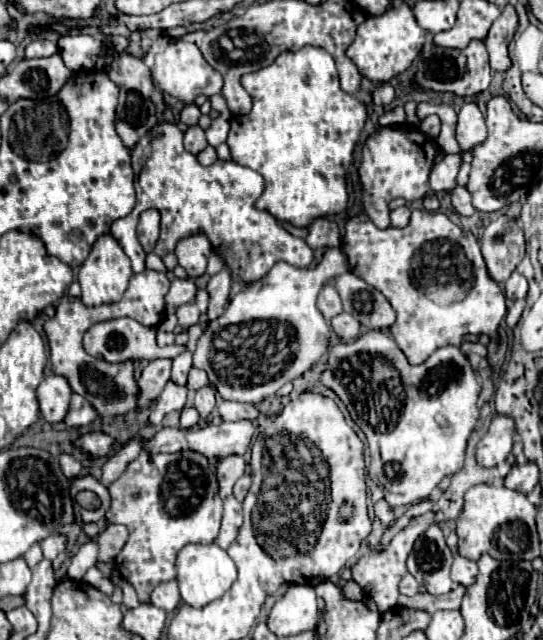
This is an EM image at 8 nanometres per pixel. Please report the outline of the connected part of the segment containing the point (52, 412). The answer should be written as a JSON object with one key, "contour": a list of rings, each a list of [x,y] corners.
{"contour":[[[49,374],[39,386],[37,386],[37,400],[39,400],[39,410],[41,416],[55,424],[61,422],[69,410],[69,400],[71,400],[71,386],[65,376],[59,374]]]}

